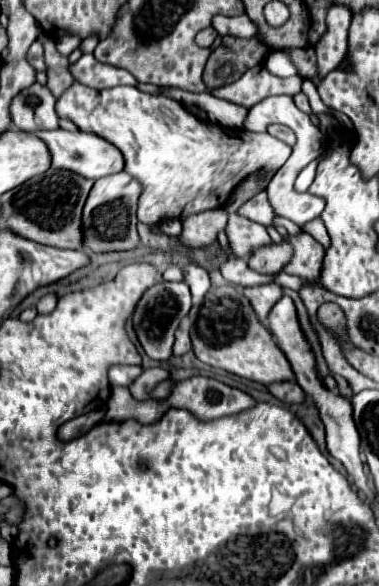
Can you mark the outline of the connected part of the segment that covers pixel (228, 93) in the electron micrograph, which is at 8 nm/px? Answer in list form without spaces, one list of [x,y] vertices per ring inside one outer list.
[[[263,64],[247,70],[235,84],[227,84],[223,88],[211,90],[215,98],[223,98],[235,104],[243,104],[247,108],[255,106],[255,102],[261,102],[267,96],[273,94],[289,94],[295,96],[301,92],[301,78],[277,78],[273,74],[267,74],[267,68]]]

